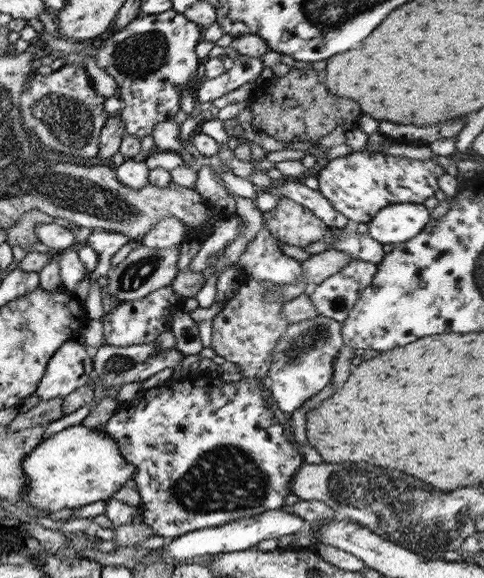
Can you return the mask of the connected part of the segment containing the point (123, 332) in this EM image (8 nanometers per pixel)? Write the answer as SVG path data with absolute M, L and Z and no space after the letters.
M171 285L155 289L137 300L121 302L112 313L101 319L104 326L104 341L113 346L128 347L154 342L166 330L171 330L174 314L182 309L184 299Z

